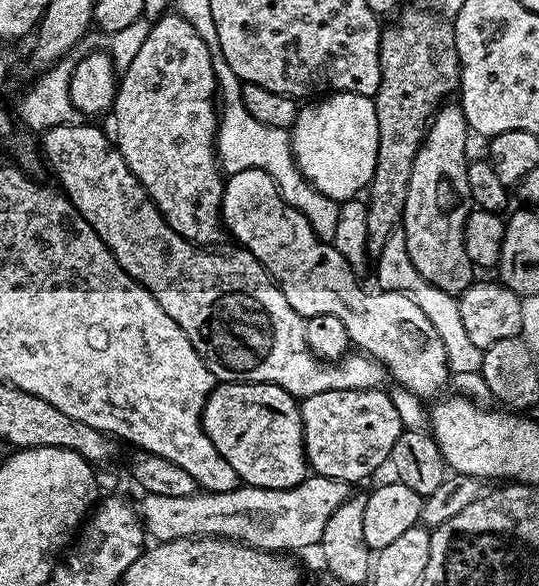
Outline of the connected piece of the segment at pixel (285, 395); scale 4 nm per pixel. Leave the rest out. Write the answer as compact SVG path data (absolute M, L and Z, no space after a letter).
M231 381L218 384L210 393L209 398L205 400L205 408L201 410L201 423L206 437L211 439L211 443L219 451L219 455L223 455L223 459L227 459L227 463L231 463L231 467L235 467L238 478L244 484L246 481L247 484L254 485L254 490L290 489L298 485L300 481L305 480L307 476L307 458L305 455L305 428L301 422L301 407L298 398L287 392L283 387L269 385L265 381Z

